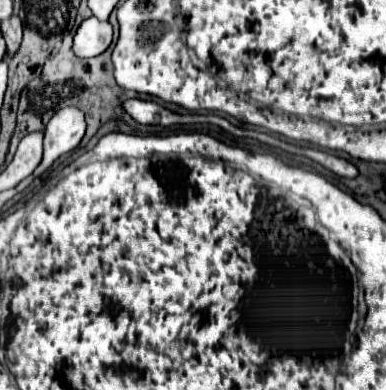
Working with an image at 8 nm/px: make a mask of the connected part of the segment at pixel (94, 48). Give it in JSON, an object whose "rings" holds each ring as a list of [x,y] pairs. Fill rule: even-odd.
{"rings":[[[86,18],[74,36],[74,52],[80,58],[90,58],[102,54],[112,42],[112,24],[98,18]]]}

